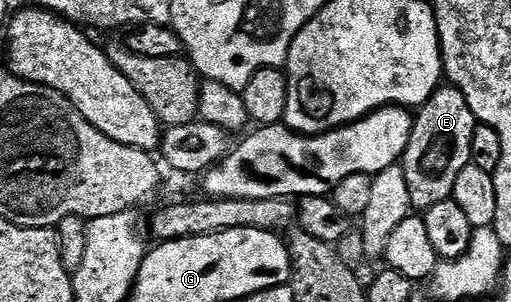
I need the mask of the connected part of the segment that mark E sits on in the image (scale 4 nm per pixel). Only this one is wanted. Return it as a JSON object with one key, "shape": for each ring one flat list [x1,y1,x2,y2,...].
{"shape":[[451,84,441,85,432,93,430,100,419,107,402,159,406,186,410,188,412,205,417,211,423,212,434,204,451,199,462,168,472,161,470,140,474,140,477,125,474,112,470,112,470,104,466,104,466,96]]}

